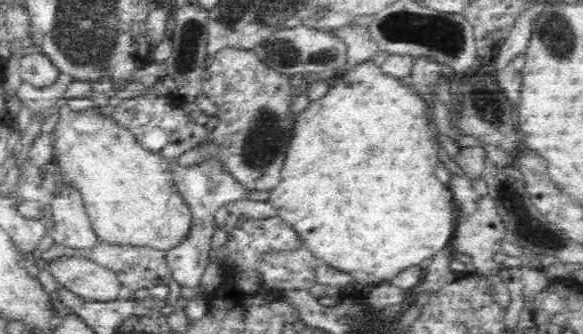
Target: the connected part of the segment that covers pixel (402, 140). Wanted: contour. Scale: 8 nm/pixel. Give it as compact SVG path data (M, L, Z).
M365 59L354 64L349 70L341 71L328 83L327 92L321 98L297 105L295 110L301 108L301 112L291 122L291 136L285 150L279 182L264 197L277 208L279 217L302 235L302 240L307 243L315 256L323 258L333 267L353 272L355 286L373 284L379 279L397 274L407 266L419 265L424 258L432 258L446 248L447 241L455 228L455 209L452 206L452 196L445 185L444 176L441 175L441 180L435 176L435 168L439 166L439 160L431 152L433 147L427 140L427 134L430 131L424 118L423 105L407 80L403 81L398 76L385 72L378 61Z

